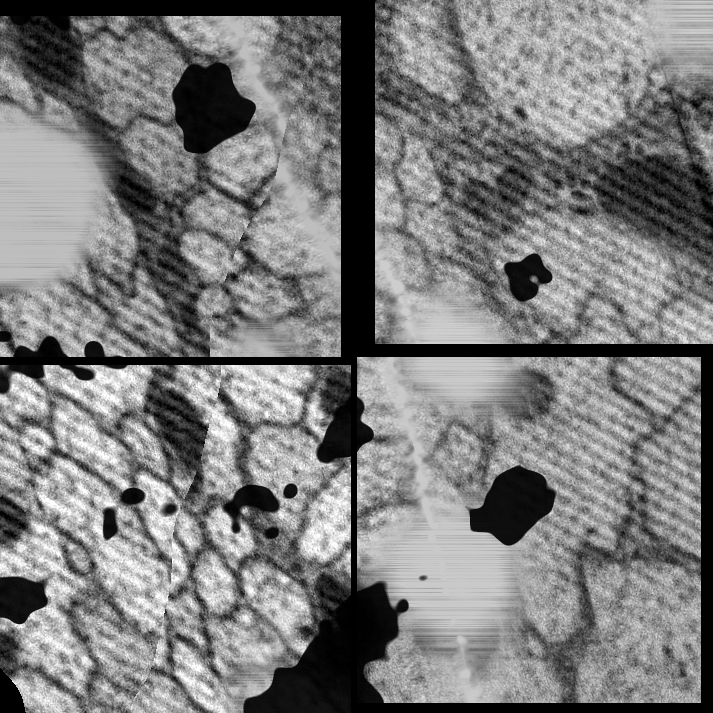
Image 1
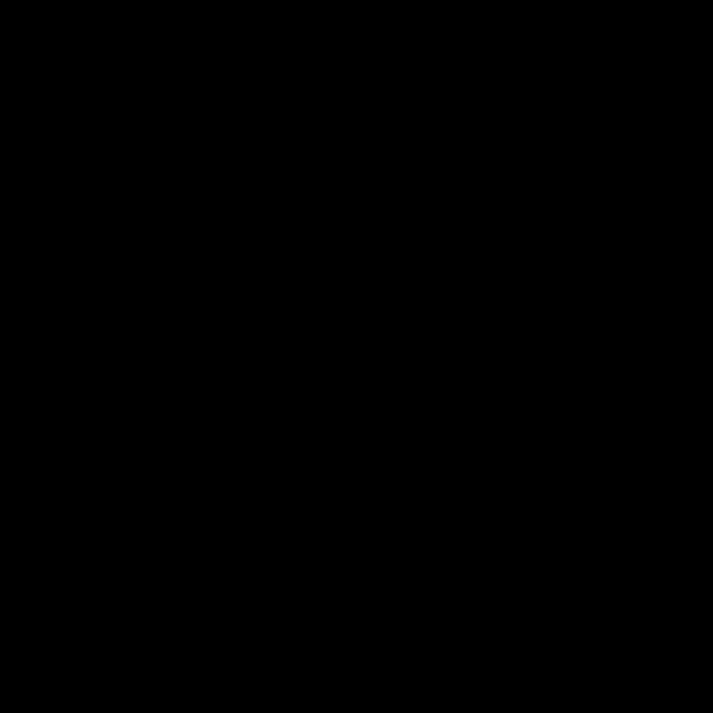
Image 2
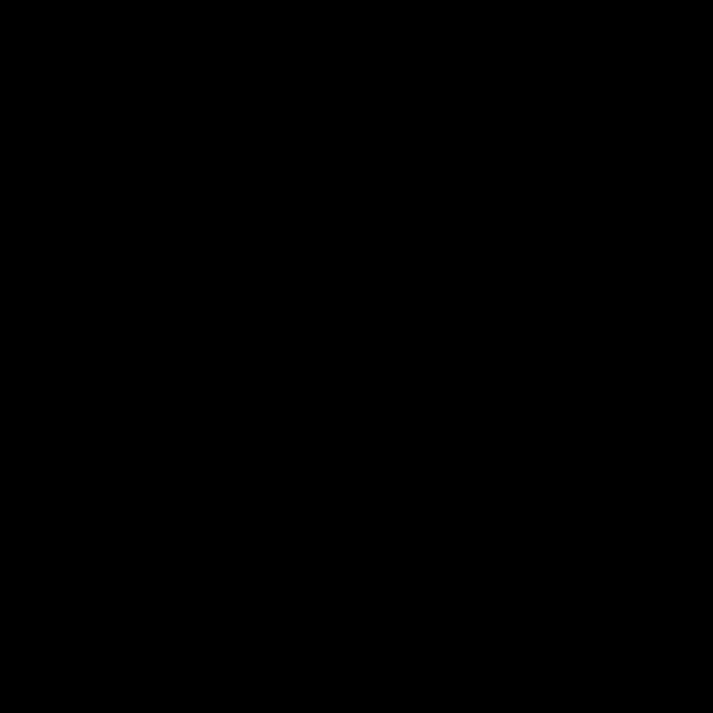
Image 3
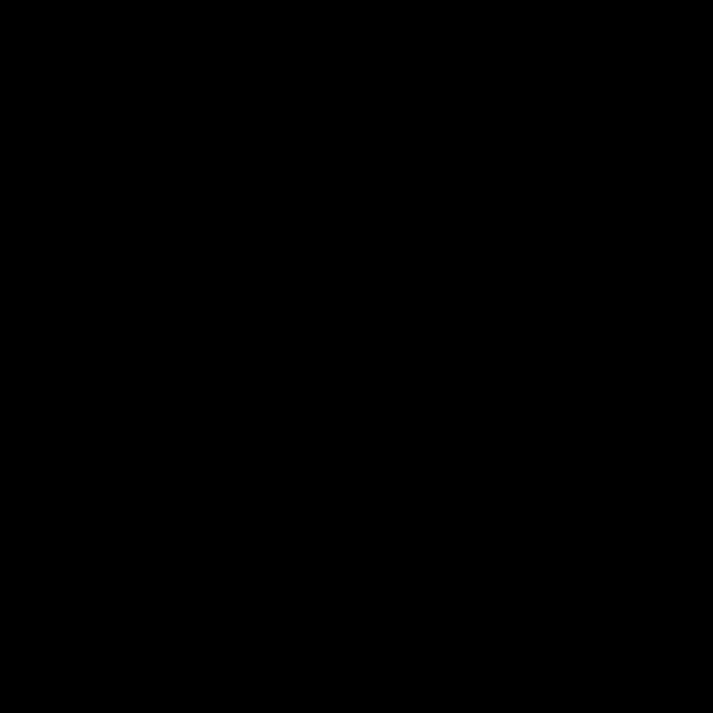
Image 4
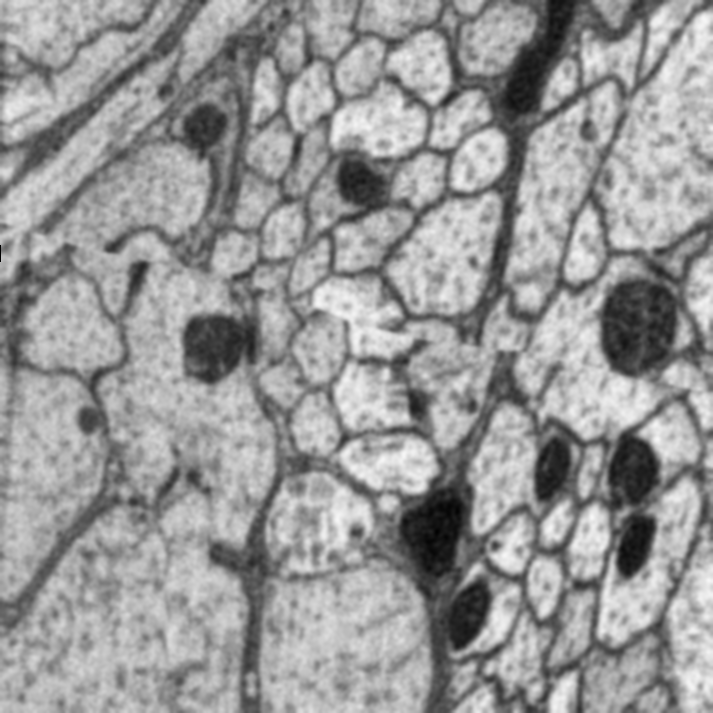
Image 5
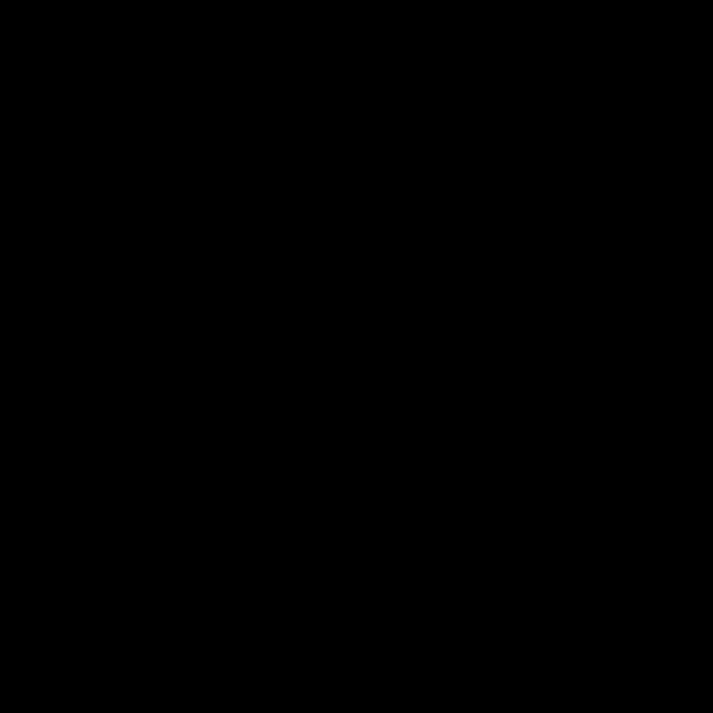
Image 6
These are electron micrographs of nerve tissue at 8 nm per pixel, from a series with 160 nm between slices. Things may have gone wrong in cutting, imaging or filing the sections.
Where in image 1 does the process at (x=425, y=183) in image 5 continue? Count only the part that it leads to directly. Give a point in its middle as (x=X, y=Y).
(x=261, y=298)

